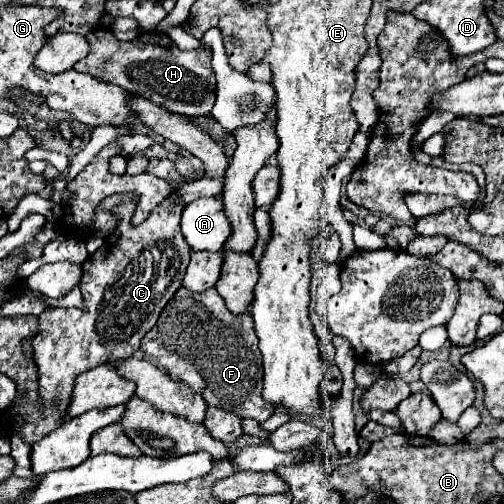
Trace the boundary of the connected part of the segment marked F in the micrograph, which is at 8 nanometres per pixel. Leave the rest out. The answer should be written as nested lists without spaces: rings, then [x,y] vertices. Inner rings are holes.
[[[179,288],[173,300],[169,300],[169,304],[163,308],[155,328],[151,328],[151,332],[141,340],[141,350],[153,356],[167,370],[169,376],[189,384],[195,392],[201,392],[207,406],[235,412],[241,418],[253,418],[257,422],[265,422],[277,410],[271,402],[263,400],[261,396],[263,366],[261,366],[261,352],[257,348],[257,334],[253,328],[251,314],[235,316],[233,312],[229,312],[215,288],[205,292],[191,292],[187,288]]]

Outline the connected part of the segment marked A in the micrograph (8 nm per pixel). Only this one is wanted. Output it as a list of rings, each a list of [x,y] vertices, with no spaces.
[[[199,198],[183,210],[181,230],[191,250],[217,252],[231,234],[221,198]]]

